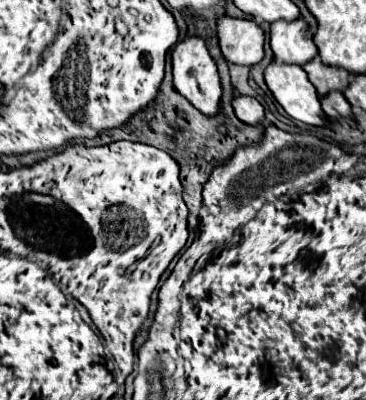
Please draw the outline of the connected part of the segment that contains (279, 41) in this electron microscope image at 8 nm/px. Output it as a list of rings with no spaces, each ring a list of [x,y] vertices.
[[[303,19],[277,21],[269,27],[269,45],[277,61],[305,65],[309,59],[317,57],[317,47],[309,25]]]

